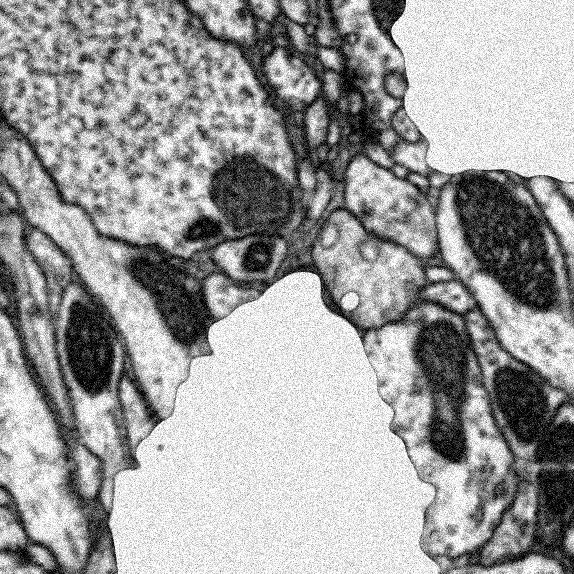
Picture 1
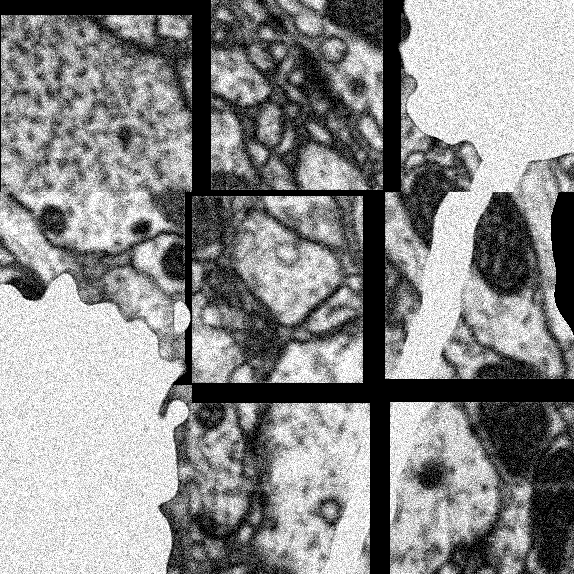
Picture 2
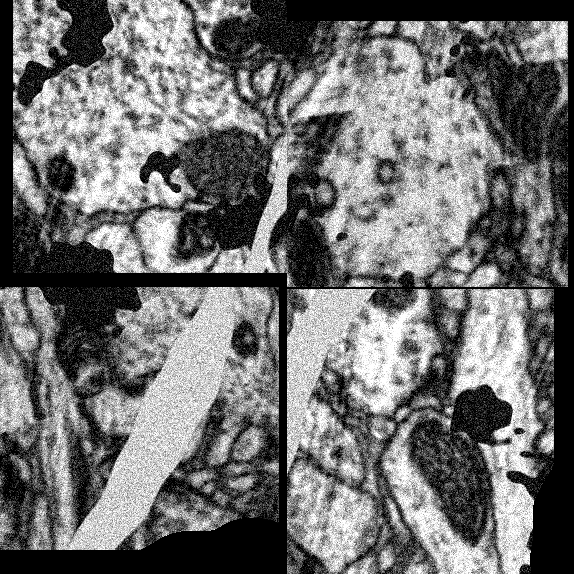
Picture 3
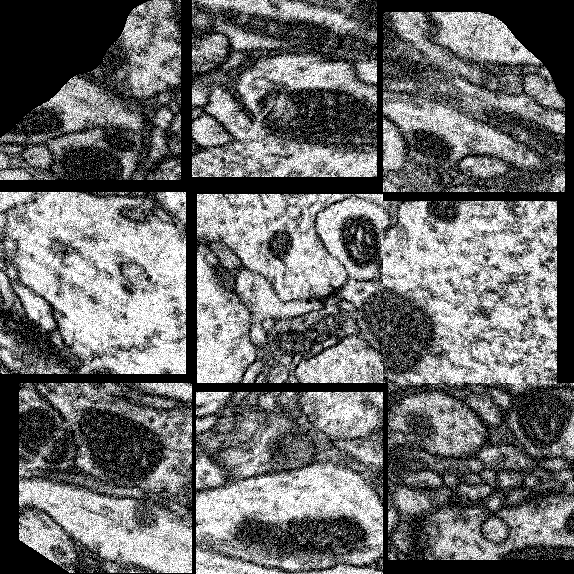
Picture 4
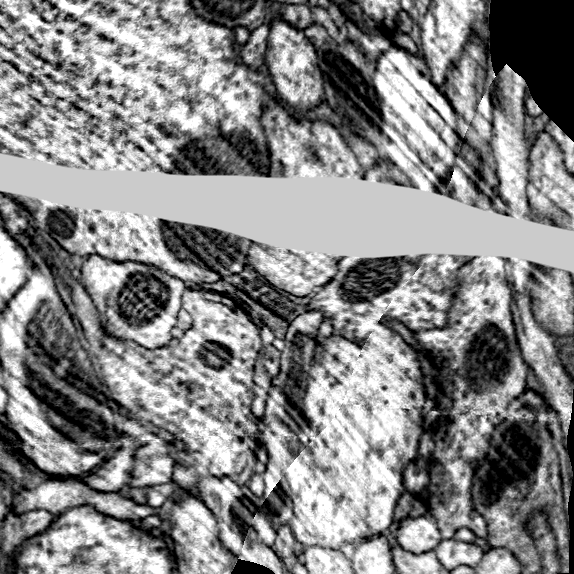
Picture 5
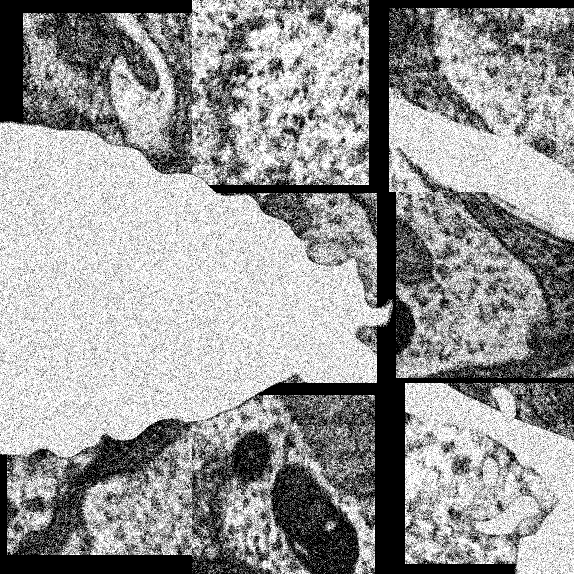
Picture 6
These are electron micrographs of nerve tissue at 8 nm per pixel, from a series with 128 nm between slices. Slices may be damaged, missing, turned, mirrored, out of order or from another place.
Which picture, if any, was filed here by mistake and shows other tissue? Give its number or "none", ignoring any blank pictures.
6

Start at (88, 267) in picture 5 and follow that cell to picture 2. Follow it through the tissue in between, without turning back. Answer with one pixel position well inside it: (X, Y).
(174, 264)

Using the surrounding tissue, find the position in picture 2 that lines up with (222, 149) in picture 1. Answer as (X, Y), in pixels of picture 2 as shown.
(158, 170)

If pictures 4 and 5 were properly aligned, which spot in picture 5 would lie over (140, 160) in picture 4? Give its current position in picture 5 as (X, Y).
(227, 498)

